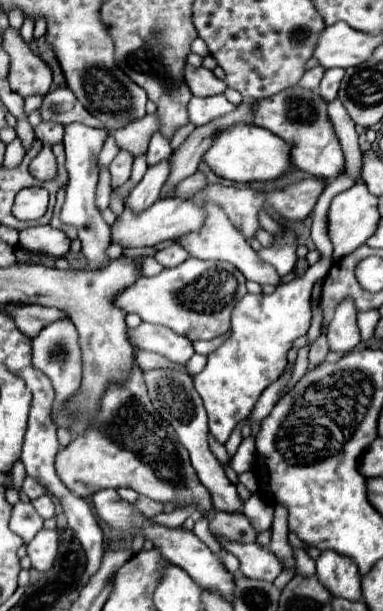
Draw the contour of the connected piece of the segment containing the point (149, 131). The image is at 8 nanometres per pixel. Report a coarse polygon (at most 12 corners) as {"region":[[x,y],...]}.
{"region":[[146,114],[116,130],[120,150],[146,154],[158,116]]}

